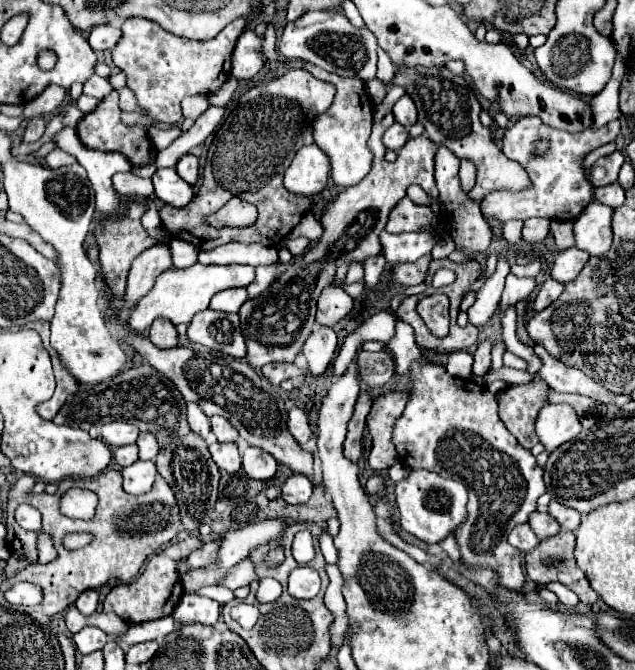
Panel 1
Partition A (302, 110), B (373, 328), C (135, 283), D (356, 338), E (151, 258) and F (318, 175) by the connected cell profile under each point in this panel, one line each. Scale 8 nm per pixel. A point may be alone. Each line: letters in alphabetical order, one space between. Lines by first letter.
A
B D
C E
F

